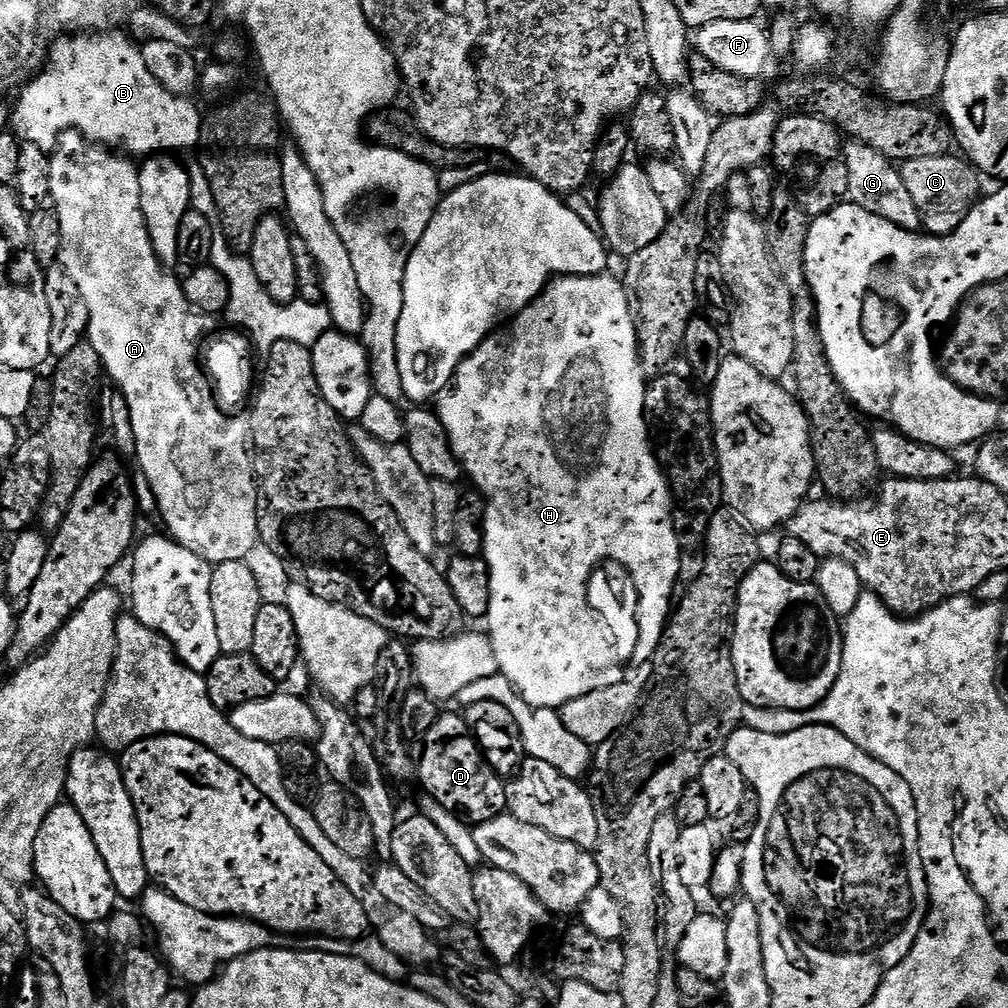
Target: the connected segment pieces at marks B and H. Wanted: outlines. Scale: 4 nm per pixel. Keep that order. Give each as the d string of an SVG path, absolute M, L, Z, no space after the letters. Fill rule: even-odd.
M75 34L65 35L63 38L57 39L55 43L51 45L42 71L33 76L27 84L23 85L19 95L20 94L20 101L16 104L16 112L14 108L14 111L10 116L11 123L14 125L15 135L19 137L23 143L38 146L46 153L51 153L53 149L55 149L56 142L60 139L60 133L69 130L80 132L86 140L93 141L101 146L107 146L112 150L125 148L125 150L120 150L123 150L132 158L137 158L136 156L140 156L139 158L147 158L157 154L181 154L180 152L186 151L187 148L195 149L200 142L200 122L202 119L202 112L199 112L199 110L191 104L193 101L189 99L189 97L175 96L174 94L167 92L167 90L154 78L154 74L150 74L150 70L146 70L143 51L141 51L141 49L124 34L96 34L93 36L88 34Z
M601 274L598 276L557 276L555 280L551 281L546 288L528 305L523 308L517 316L507 326L501 327L499 330L486 337L474 351L468 355L462 363L456 367L456 373L452 376L452 382L436 397L434 401L434 411L439 418L446 434L448 441L452 447L452 453L456 455L456 461L460 464L463 475L469 476L472 479L472 484L477 493L482 497L482 531L484 534L484 546L482 549L482 558L488 563L490 570L490 610L486 617L486 635L488 640L494 646L494 658L498 658L498 666L500 667L499 675L505 676L511 682L513 688L519 692L522 699L527 702L532 708L554 708L559 710L566 702L570 702L574 698L582 698L582 694L590 694L594 690L602 690L606 686L614 686L618 682L622 682L626 675L626 666L636 665L644 666L651 661L652 656L656 652L656 648L648 648L648 644L640 644L638 646L638 656L640 658L632 658L631 656L620 656L620 649L617 641L613 636L613 628L604 622L604 614L594 606L594 598L590 598L588 594L588 587L592 584L592 575L595 574L596 568L600 568L603 564L617 564L618 567L624 571L623 575L630 582L630 586L640 588L640 612L644 614L644 618L648 620L650 614L646 610L652 610L652 620L644 620L644 628L646 624L654 624L652 626L652 634L654 640L660 640L664 633L664 625L668 622L668 617L674 607L674 596L672 600L672 591L677 591L678 585L676 579L678 578L678 570L680 569L680 562L682 559L681 537L676 535L676 527L672 521L672 509L674 507L674 497L670 491L670 485L665 469L662 467L657 453L654 451L653 441L650 439L650 429L647 420L644 419L644 389L646 387L646 373L643 364L640 363L640 345L636 343L636 321L632 317L632 305L628 303L628 292L625 291L623 283L619 279L616 280L609 274Z

